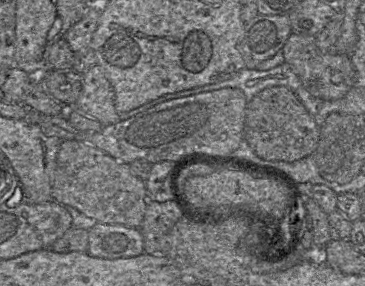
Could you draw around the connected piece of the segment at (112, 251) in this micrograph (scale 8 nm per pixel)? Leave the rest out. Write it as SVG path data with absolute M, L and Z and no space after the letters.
M97 222L88 230L88 254L103 259L130 258L144 253L139 228Z

